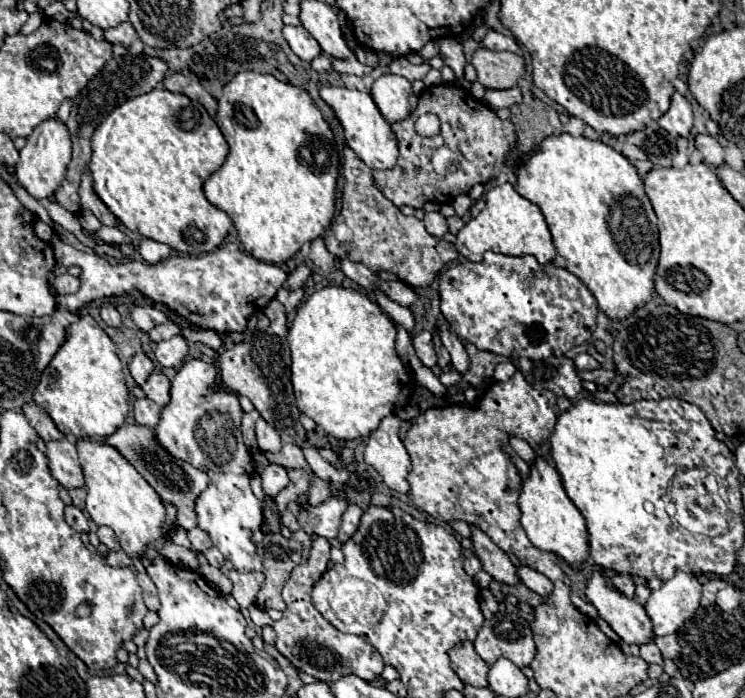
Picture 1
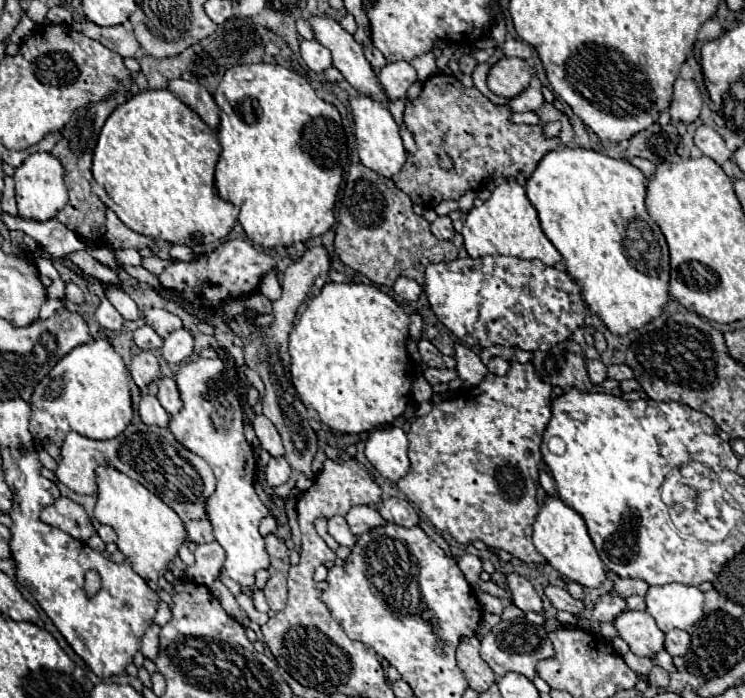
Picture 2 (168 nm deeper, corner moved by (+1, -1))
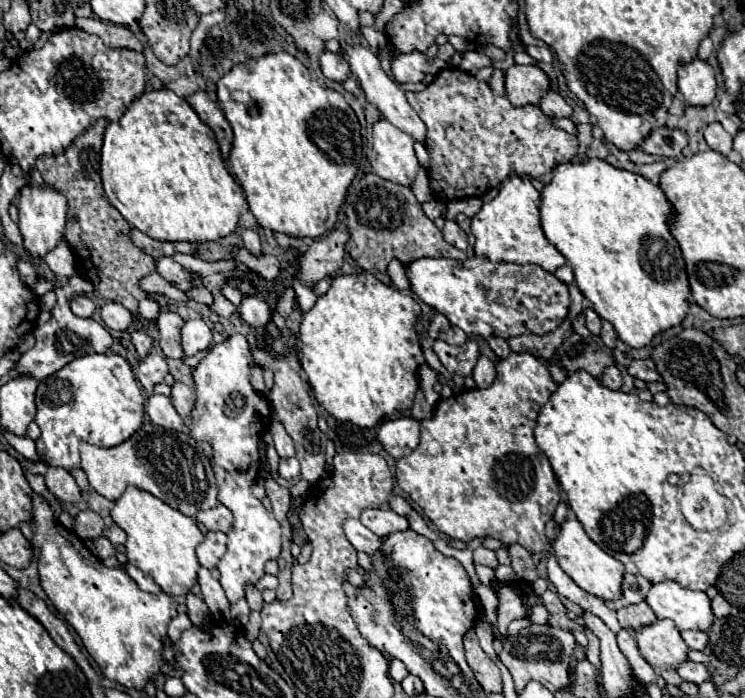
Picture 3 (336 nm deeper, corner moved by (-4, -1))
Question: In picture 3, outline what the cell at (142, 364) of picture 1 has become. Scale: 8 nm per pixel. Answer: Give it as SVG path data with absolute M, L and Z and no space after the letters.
M150 353L138 367L138 381L142 383L142 387L148 391L148 393L154 393L154 385L162 383L164 377L168 373L168 365L166 365L166 357L162 355L156 355L156 353Z

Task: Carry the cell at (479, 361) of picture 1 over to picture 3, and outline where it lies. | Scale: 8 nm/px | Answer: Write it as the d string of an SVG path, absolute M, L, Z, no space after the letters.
M564 317L564 323L560 323L560 327L556 327L556 331L550 331L548 335L524 333L518 337L510 337L508 345L516 353L526 351L534 357L542 357L548 361L548 359L552 359L552 355L556 355L556 349L560 347L560 343L564 341L564 335L568 335L568 331L572 331L572 321L570 321L570 317Z

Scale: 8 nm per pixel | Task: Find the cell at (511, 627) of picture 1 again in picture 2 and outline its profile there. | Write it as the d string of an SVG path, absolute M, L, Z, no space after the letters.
M519 617L515 621L501 621L497 623L481 641L481 657L487 661L487 665L501 677L507 671L515 671L525 675L527 679L535 677L535 665L541 659L553 657L553 645L547 639L547 631L539 625L529 623L525 617Z

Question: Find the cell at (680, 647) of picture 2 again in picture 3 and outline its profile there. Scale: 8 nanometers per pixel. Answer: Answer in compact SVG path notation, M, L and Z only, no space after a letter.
M684 631L682 639L690 649L698 649L698 651L702 651L708 645L708 633L704 631Z

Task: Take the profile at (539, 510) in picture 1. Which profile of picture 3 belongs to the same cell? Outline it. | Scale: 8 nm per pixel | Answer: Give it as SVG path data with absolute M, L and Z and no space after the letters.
M570 517L562 527L560 533L556 537L556 541L552 543L554 555L562 567L562 571L586 593L596 595L598 599L604 601L614 601L622 597L622 579L624 579L624 565L620 561L616 561L614 557L610 557L606 551L602 551L584 531L584 527L580 525L578 519Z

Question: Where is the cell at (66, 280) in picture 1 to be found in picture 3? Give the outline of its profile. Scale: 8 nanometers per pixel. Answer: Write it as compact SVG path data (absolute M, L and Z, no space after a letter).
M84 295L72 299L70 307L72 307L72 313L74 313L76 317L92 317L92 313L94 313L94 309L96 309L94 303L92 303L88 297L84 297Z

